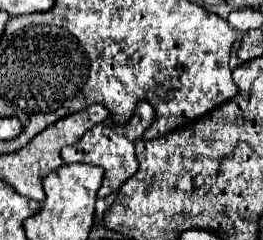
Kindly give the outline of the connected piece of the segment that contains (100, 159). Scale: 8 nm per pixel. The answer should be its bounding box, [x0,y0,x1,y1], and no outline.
[61,101,155,197]

